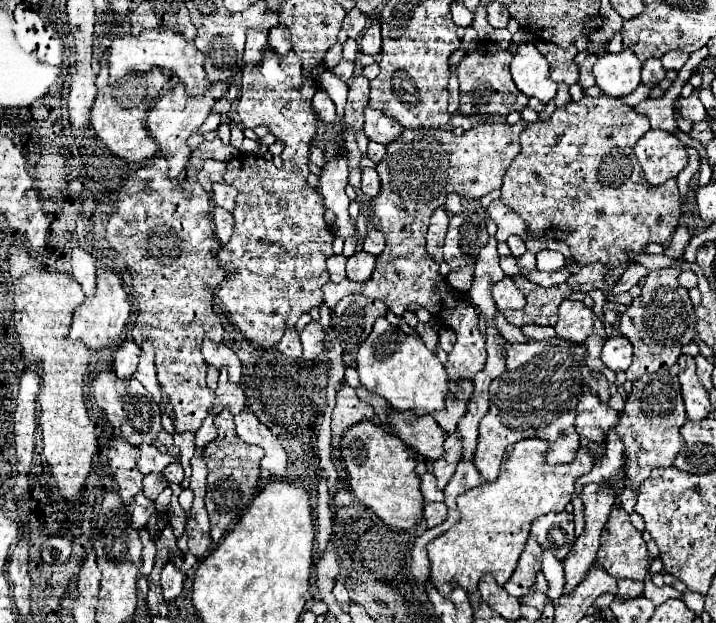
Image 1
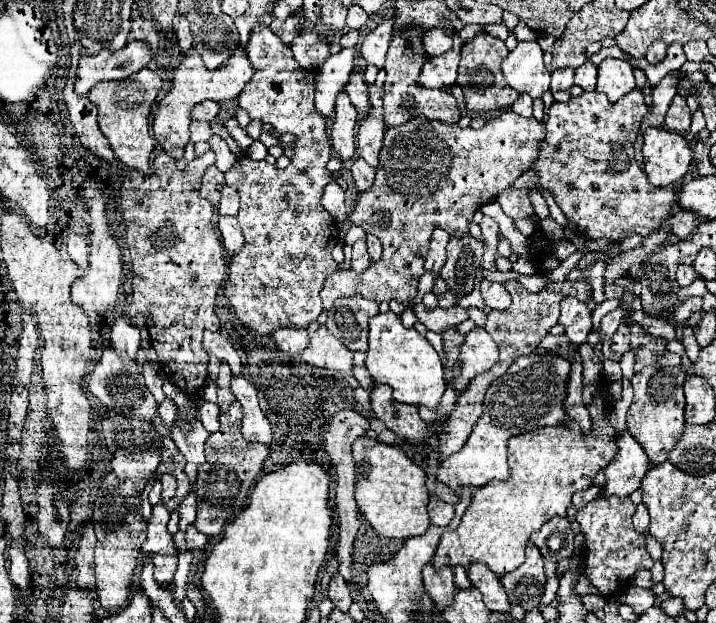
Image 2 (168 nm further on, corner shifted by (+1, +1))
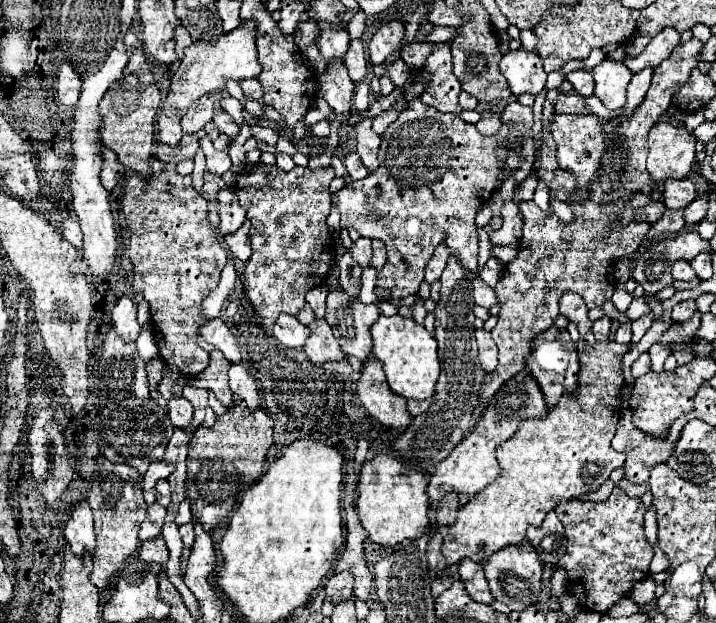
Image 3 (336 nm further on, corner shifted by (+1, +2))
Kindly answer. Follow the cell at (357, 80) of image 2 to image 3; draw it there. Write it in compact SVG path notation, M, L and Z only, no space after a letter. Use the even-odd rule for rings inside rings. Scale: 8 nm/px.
M351 40L347 56L345 56L345 66L349 70L349 76L353 82L361 82L367 74L367 60L365 60L365 52L363 52L363 44L361 40Z

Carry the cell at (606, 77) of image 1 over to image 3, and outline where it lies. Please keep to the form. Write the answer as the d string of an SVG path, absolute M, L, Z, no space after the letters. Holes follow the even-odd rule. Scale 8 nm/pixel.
M605 58L601 64L593 68L595 96L609 110L621 110L625 104L625 92L627 92L627 84L631 76L633 72L625 64Z

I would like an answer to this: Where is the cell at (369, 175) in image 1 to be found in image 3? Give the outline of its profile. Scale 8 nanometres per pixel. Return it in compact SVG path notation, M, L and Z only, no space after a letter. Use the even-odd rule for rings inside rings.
M355 152L347 154L347 156L345 156L345 160L343 160L343 164L345 164L347 174L349 174L349 178L351 178L351 180L361 180L361 178L365 178L365 176L369 174L369 172L365 170L365 166L363 166L361 158L359 158Z

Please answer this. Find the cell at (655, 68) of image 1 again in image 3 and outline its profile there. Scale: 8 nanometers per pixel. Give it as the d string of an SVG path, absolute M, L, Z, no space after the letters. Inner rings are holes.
M665 28L663 32L659 32L657 36L651 38L651 42L645 46L645 50L637 56L637 58L627 58L627 68L631 72L643 70L645 66L657 68L665 58L669 58L671 50L679 44L679 34L675 34L673 28Z

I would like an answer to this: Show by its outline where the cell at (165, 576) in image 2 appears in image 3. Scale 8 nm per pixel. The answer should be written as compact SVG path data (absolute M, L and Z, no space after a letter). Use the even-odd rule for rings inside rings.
M163 536L149 540L149 542L143 542L139 548L139 558L147 564L157 564L163 570L167 566L167 560L169 560L169 550L165 546Z

